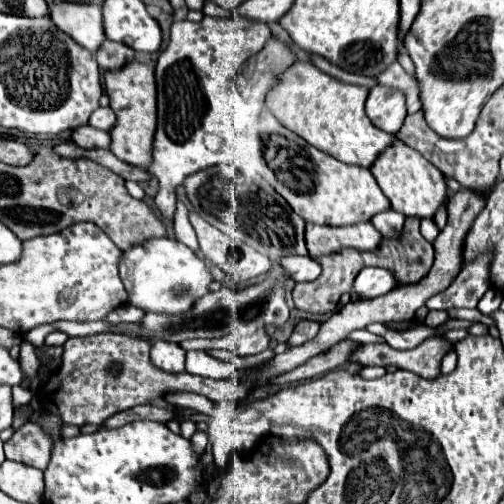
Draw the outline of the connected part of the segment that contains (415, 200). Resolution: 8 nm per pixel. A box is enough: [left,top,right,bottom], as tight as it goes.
[372,141,448,219]

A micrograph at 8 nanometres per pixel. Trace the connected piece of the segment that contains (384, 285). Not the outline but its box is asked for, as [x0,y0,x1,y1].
[350,267,396,299]

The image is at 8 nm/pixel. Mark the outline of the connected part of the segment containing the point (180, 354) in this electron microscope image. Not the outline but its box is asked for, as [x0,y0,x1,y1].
[150,341,186,373]

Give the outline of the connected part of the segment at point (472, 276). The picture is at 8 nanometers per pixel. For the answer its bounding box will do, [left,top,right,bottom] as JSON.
[426,255,490,310]

